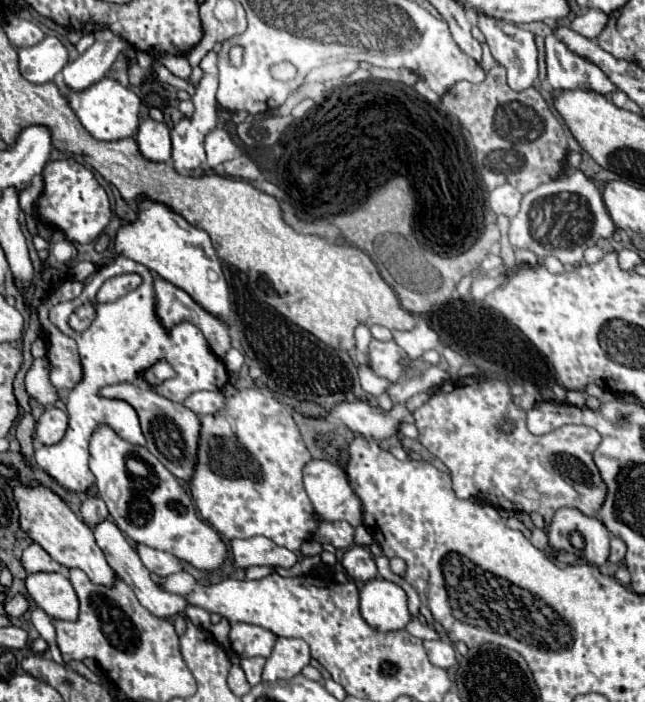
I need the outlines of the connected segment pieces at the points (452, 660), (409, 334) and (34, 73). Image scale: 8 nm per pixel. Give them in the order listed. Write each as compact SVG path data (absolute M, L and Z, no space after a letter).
M425 641L423 645L425 645L425 649L427 649L429 661L431 661L435 667L451 669L451 667L457 665L455 647L453 647L451 643L445 643L445 641Z
M425 317L419 319L417 327L411 331L395 331L395 343L407 351L411 361L417 361L425 351L439 347L437 333L429 327L429 321Z
M47 35L33 47L17 49L17 59L19 71L27 81L47 83L53 81L55 75L65 67L67 49L57 37Z

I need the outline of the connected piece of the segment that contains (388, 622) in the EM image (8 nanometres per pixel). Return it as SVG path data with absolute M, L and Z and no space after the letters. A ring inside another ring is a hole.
M375 577L361 589L361 615L377 631L405 629L411 615L407 609L407 593L397 583Z

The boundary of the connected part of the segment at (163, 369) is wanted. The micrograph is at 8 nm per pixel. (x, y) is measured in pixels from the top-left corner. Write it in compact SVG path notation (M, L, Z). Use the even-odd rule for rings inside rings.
M159 361L159 363L155 363L150 368L150 379L153 381L154 385L159 385L165 381L165 379L169 379L169 377L175 377L175 371L171 369L171 365L169 363L165 363L165 361Z

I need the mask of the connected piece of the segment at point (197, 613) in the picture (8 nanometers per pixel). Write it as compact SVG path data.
M187 607L185 609L185 615L191 619L193 625L197 625L201 629L209 629L209 625L211 625L209 613L205 609L201 609L201 607Z

